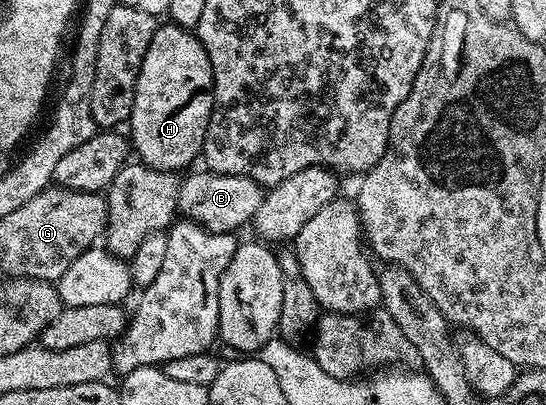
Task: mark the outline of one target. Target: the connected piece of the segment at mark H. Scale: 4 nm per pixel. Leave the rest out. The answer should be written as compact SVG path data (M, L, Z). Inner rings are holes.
M161 24L154 31L154 39L150 39L150 47L146 47L146 59L142 59L142 71L136 84L134 107L130 118L130 126L132 125L130 145L135 156L143 164L150 168L161 169L162 172L176 173L184 168L187 170L189 168L187 165L195 157L197 160L201 156L213 103L210 59L195 32L180 25Z

